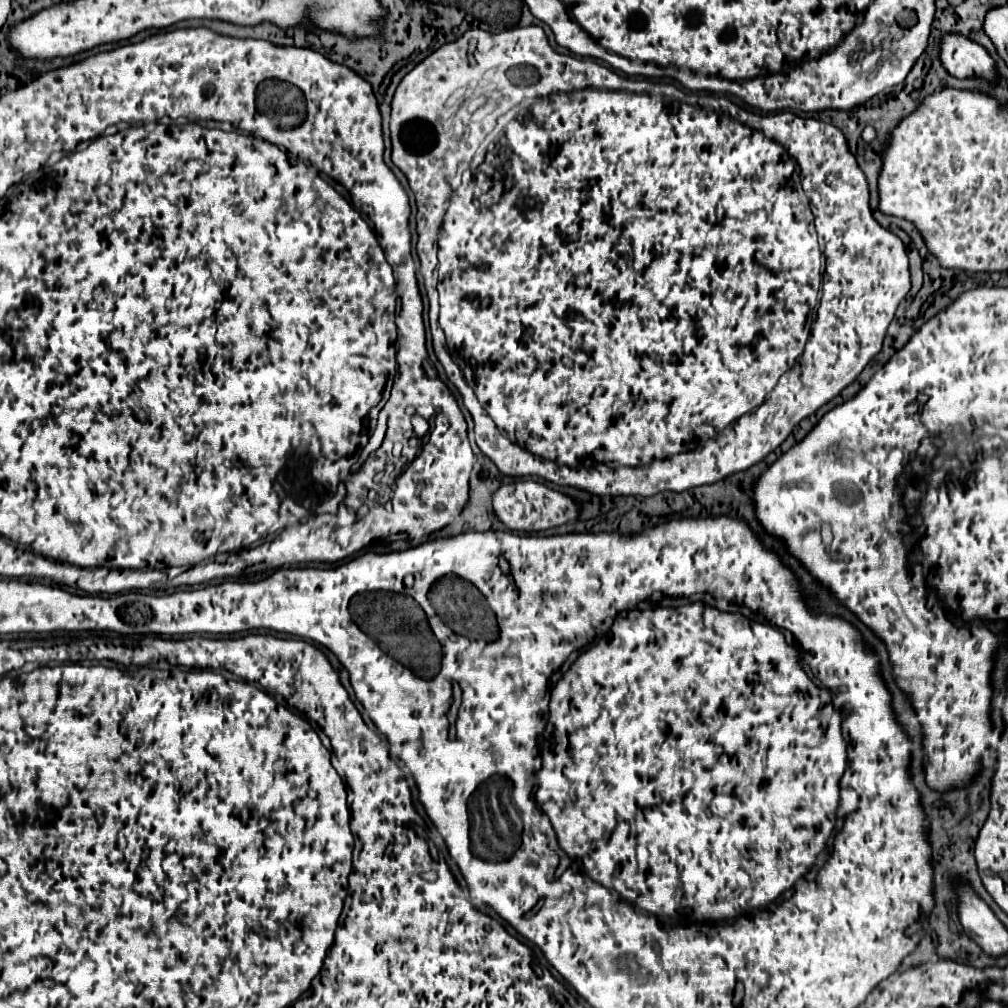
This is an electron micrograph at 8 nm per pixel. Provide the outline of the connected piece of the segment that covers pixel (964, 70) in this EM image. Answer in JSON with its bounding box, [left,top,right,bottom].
[940,33,996,81]

